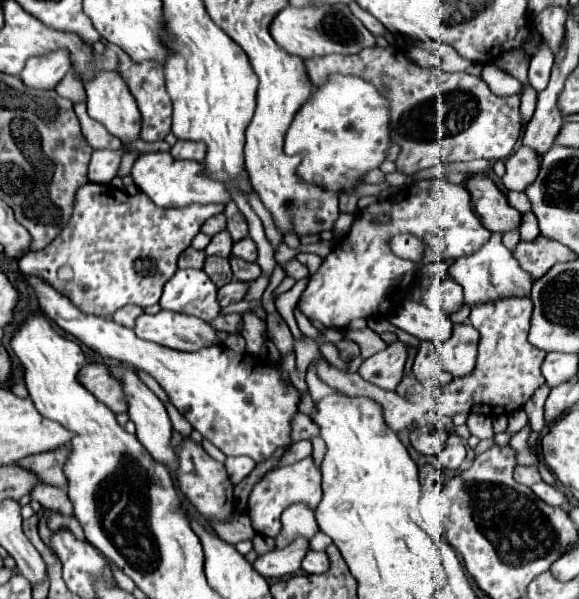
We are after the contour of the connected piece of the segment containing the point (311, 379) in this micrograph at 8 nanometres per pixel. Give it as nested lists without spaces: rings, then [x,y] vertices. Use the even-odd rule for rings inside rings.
[[[313,367],[307,371],[307,385],[309,385],[309,393],[311,393],[311,399],[315,401],[315,403],[319,403],[325,395],[331,395],[331,393],[335,393],[335,389],[331,389],[329,385],[325,385],[323,381],[319,381],[319,377],[315,375],[315,371],[313,371]]]

